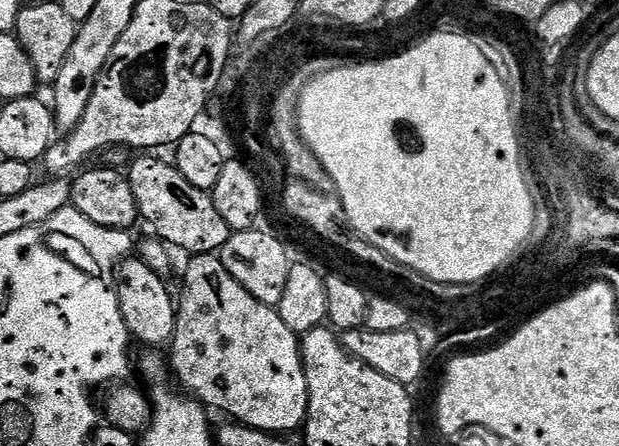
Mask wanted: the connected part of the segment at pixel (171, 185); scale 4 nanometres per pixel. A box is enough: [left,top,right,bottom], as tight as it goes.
[126,156,233,255]

